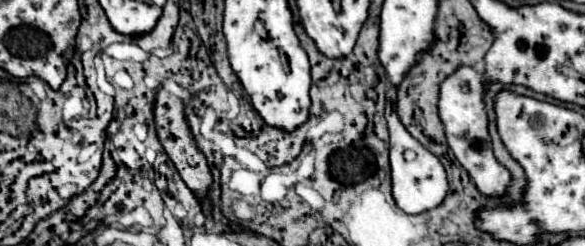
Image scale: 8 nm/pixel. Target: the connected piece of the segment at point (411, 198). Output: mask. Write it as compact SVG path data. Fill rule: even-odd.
M387 104L385 120L389 122L389 134L391 134L391 138L389 138L389 146L391 146L391 176L393 176L393 198L395 198L397 206L401 210L405 210L407 214L421 214L421 212L437 208L448 192L447 176L443 172L441 162L437 162L435 158L429 158L429 152L425 152L425 148L419 146L419 142L405 130L403 124L401 124L401 128L391 128L395 124L399 126L399 116L397 116L393 104ZM405 150L413 150L415 152L415 160L405 160L405 154L403 154Z

